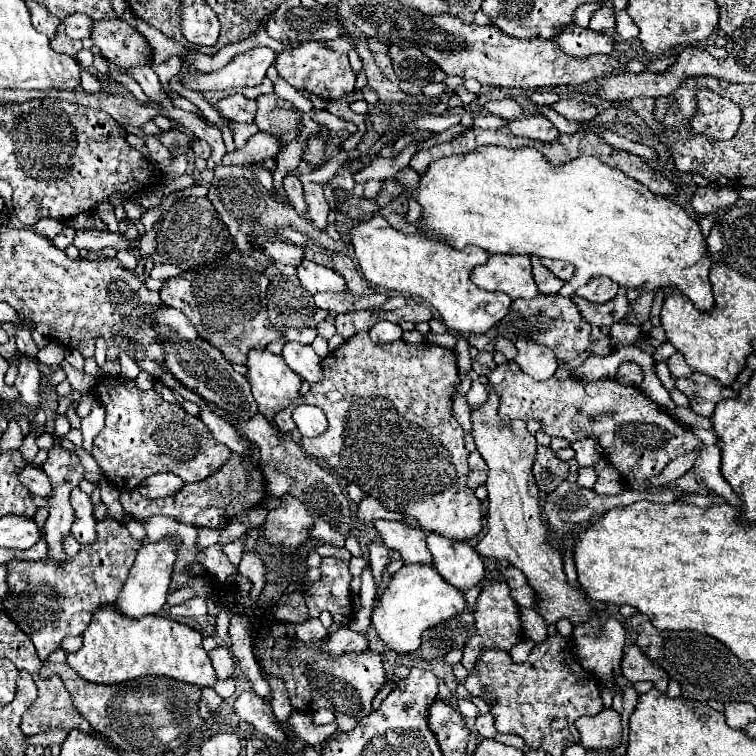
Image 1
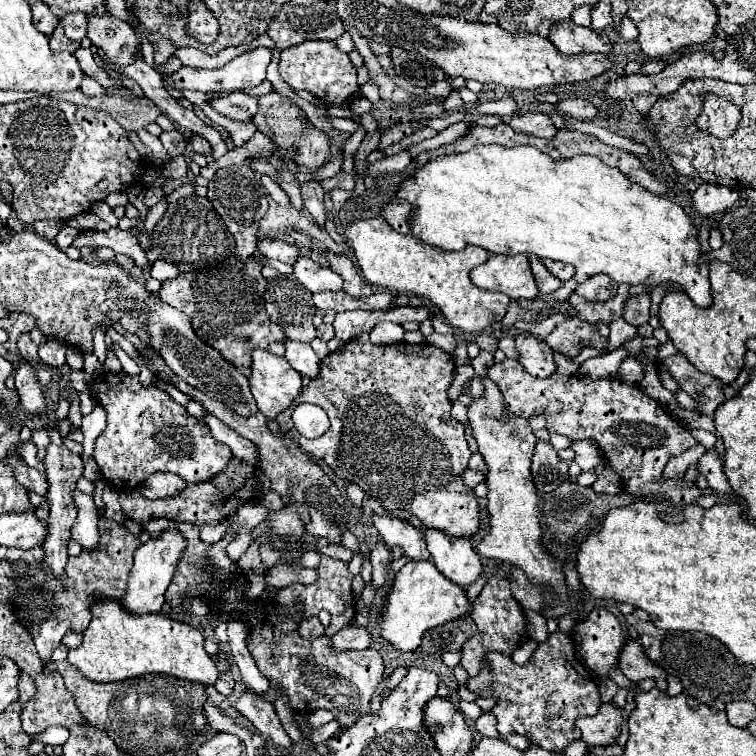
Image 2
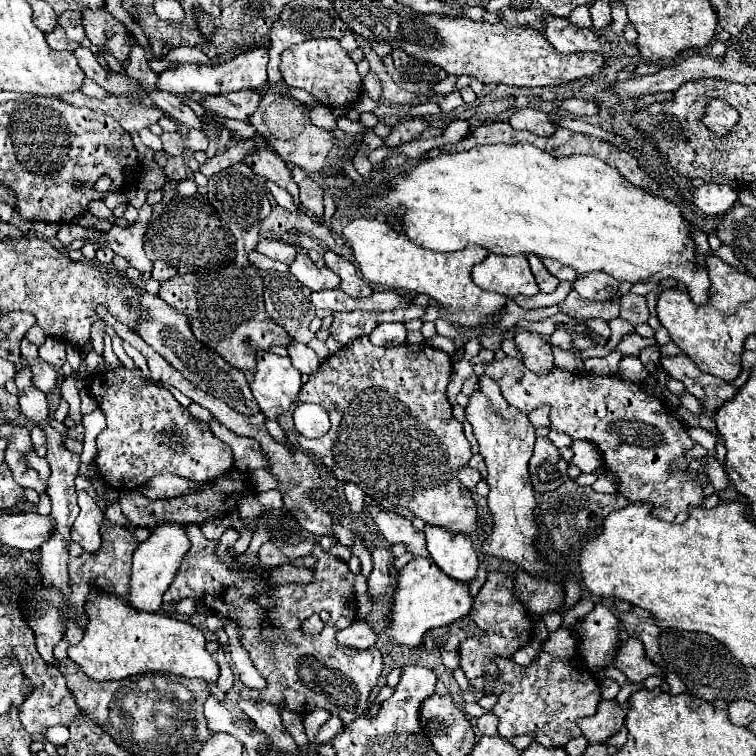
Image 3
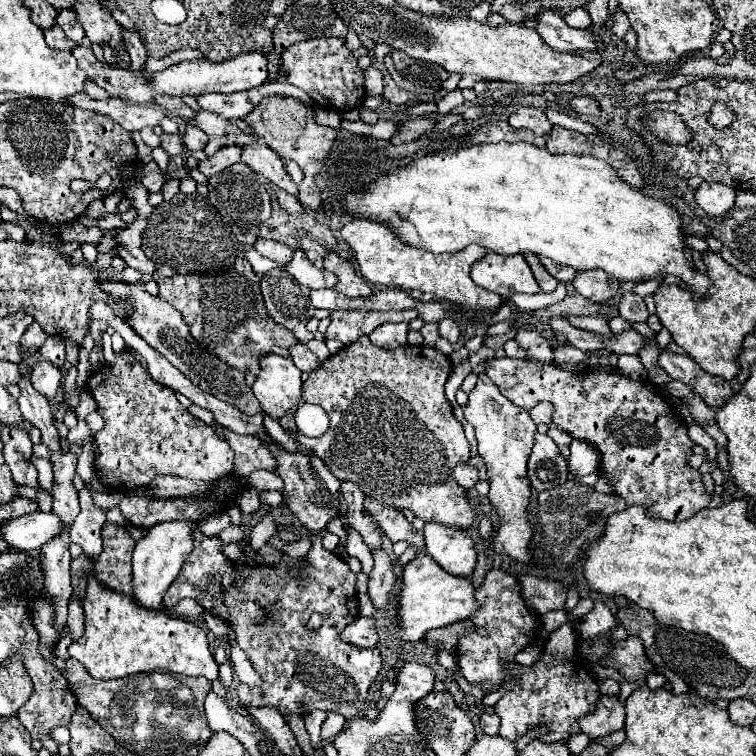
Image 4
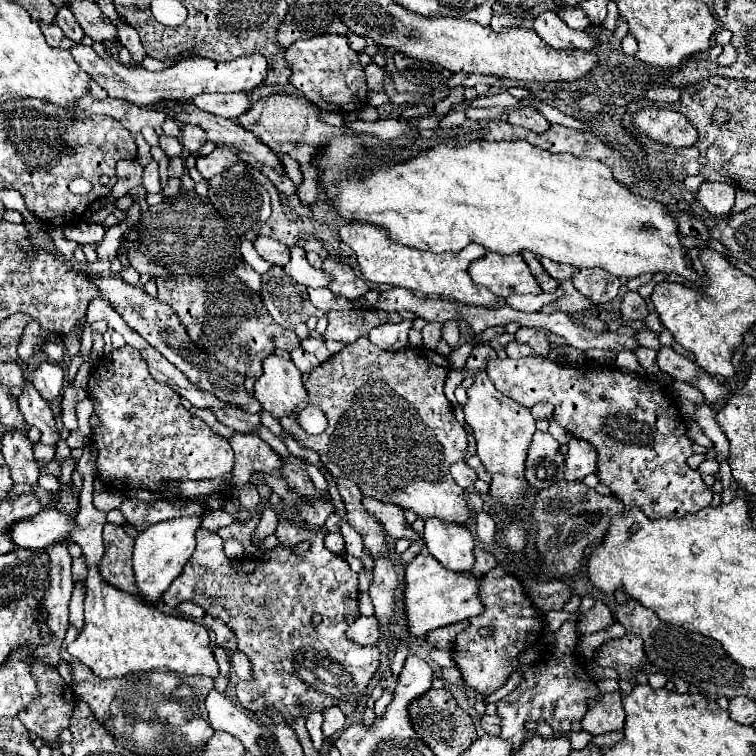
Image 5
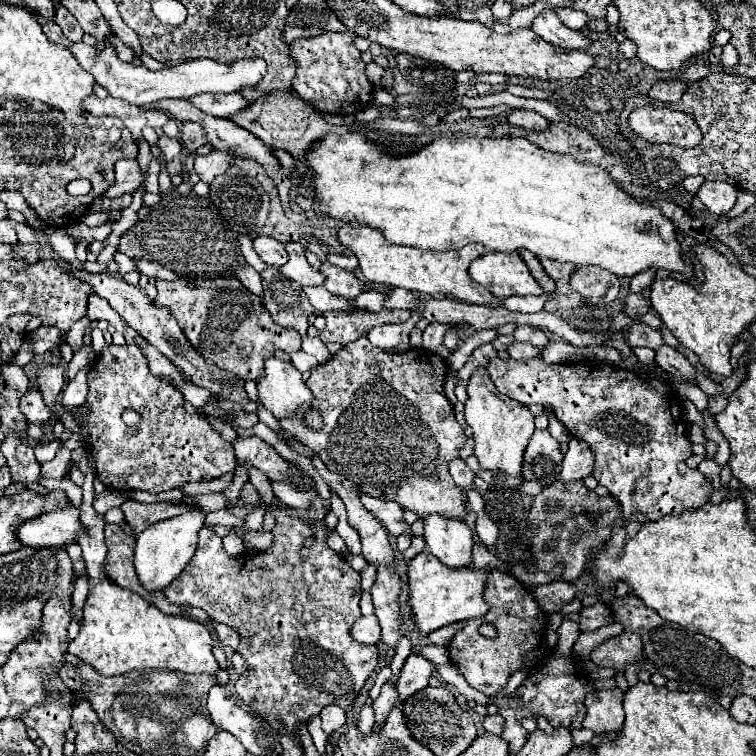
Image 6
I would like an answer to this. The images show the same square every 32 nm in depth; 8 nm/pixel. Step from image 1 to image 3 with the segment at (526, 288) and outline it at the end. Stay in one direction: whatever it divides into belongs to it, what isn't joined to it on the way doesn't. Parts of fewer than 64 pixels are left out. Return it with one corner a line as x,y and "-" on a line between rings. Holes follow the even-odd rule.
488,254
486,260
472,268
472,280
480,288
498,292
506,298
514,298
518,294
534,296
540,292
524,254
516,256

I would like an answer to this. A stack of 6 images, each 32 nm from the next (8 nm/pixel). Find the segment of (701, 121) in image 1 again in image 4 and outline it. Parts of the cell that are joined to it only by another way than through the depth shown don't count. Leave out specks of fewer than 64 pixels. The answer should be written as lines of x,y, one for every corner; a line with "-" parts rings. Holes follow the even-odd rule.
714,104
708,122
716,128
724,128
724,126
730,126
734,122
734,114
724,104

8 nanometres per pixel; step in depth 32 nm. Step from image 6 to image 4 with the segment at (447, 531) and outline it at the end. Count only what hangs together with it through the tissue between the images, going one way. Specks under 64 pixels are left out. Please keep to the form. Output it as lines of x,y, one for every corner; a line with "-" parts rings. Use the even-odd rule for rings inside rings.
426,522
424,542
428,554
450,574
470,578
476,566
474,540
464,528
448,528
446,524

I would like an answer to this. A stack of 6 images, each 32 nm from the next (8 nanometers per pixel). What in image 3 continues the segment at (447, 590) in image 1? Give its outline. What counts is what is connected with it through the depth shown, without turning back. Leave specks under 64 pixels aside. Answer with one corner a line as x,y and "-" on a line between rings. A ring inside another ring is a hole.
414,558
400,570
390,628
386,632
400,646
418,646
428,630
468,616
472,612
472,604
474,598
470,594
470,584
460,584
460,580
444,576
432,558

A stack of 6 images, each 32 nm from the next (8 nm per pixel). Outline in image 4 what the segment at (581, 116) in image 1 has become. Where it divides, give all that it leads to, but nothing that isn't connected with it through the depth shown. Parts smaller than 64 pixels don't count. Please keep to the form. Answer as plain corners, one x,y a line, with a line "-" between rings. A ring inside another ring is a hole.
592,96
574,98
574,100
570,100
570,106
572,106
576,112
580,112
580,114
594,114
594,112
598,112
598,110
600,110
598,100
596,100
596,98
592,98

